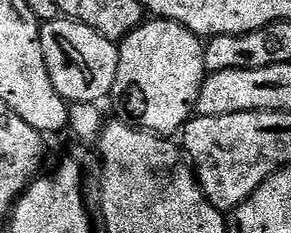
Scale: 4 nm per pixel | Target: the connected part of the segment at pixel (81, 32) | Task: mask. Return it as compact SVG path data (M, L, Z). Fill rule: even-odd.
M56 19L60 21L44 21L40 27L40 46L46 63L46 71L50 75L50 83L58 91L58 95L69 103L93 102L100 103L107 98L113 89L114 79L118 73L119 46L90 27L77 21Z

